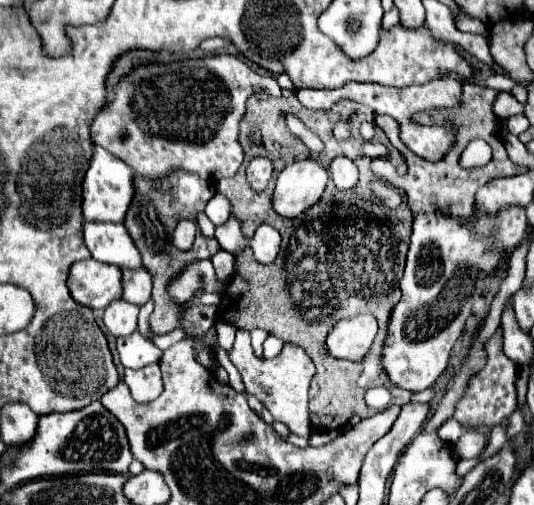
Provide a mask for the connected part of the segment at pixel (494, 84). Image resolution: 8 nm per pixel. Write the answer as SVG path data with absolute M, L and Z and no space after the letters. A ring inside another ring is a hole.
M494 72L490 78L486 78L486 82L484 82L486 86L490 86L490 88L494 88L494 90L512 90L512 80L508 78L508 76L502 76L502 74L498 74L498 72Z

